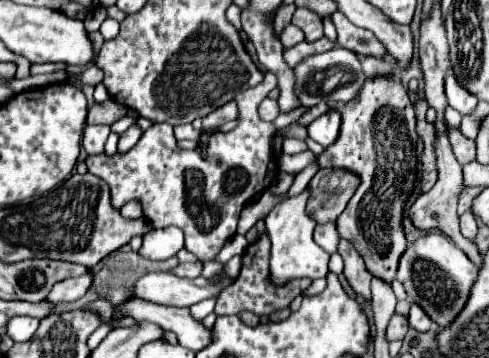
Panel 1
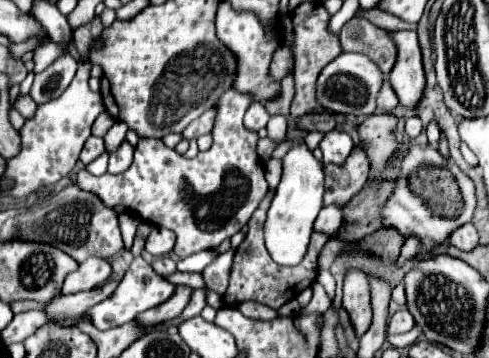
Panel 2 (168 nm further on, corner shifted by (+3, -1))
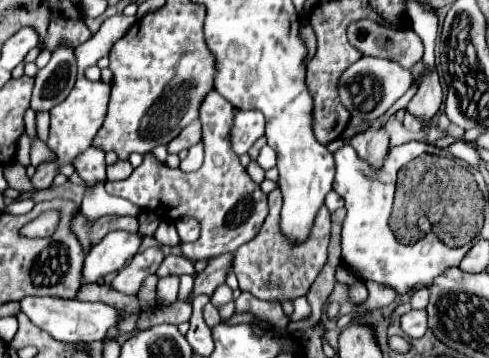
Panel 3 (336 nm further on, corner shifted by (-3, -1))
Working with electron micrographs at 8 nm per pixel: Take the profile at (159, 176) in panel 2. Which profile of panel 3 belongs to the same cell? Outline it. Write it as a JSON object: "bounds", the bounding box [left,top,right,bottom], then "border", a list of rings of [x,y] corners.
{"bounds":[105,90,267,260],"border":[[[211,90],[201,102],[201,124],[203,124],[203,146],[205,160],[197,172],[181,172],[157,162],[153,156],[145,156],[143,164],[121,182],[107,182],[105,190],[113,196],[125,198],[145,212],[153,212],[159,218],[177,220],[191,216],[201,224],[201,238],[193,244],[183,244],[181,250],[189,260],[215,258],[225,252],[235,252],[241,244],[253,240],[267,218],[267,196],[261,192],[245,168],[239,164],[239,156],[231,152],[229,128],[233,124],[235,108]]]}

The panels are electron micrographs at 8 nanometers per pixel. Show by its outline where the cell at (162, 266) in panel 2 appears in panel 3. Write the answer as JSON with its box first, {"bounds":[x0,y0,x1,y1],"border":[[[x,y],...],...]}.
{"bounds":[113,246,165,294],"border":[[[159,246],[147,248],[139,254],[135,254],[133,260],[113,280],[113,288],[117,288],[119,292],[125,292],[125,294],[137,294],[143,280],[147,276],[155,274],[155,270],[159,268],[163,258],[165,258],[165,254]]]}

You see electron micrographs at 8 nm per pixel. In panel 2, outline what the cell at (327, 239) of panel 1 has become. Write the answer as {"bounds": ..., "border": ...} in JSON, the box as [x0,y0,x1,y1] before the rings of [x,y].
{"bounds":[313,206,343,238],"border":[[[325,206],[325,208],[321,208],[321,212],[319,212],[317,220],[315,220],[313,230],[321,232],[327,238],[333,238],[333,236],[337,236],[341,226],[343,226],[341,210],[337,206]]]}

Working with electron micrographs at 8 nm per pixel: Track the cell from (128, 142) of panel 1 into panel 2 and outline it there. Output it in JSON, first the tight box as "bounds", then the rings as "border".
{"bounds":[107,140,133,174],"border":[[[123,140],[121,146],[119,146],[115,152],[111,152],[107,172],[119,174],[119,172],[127,170],[127,168],[131,166],[131,160],[133,160],[133,146],[131,146],[127,140]]]}

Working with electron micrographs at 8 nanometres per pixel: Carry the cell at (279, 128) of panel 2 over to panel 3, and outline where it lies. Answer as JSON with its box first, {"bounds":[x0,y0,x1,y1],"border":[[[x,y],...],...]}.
{"bounds":[257,146,277,170],"border":[[[265,146],[257,158],[257,164],[263,168],[263,170],[271,170],[277,162],[277,156],[275,156],[275,150],[271,146]]]}

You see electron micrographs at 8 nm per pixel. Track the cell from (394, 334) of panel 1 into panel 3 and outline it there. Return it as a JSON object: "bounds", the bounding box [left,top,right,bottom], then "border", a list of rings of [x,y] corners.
{"bounds":[401,310,427,338],"border":[[[411,310],[401,318],[401,328],[409,338],[421,338],[427,332],[427,312]]]}

